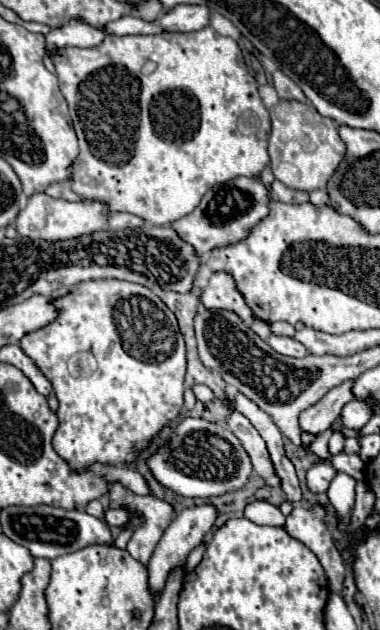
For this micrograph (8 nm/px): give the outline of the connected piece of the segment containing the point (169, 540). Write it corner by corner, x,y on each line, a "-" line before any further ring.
211,503
187,507
181,513
177,513
175,521
167,527
165,535
161,537
161,541
159,541
159,545
157,545
151,561
147,565
149,567
149,583
151,583
151,589
155,593
161,591
161,583
165,583
165,575
169,575
169,567
173,567
173,563
181,563
181,559
187,559
189,551
203,541
205,533
213,527
215,519
217,519
217,509

